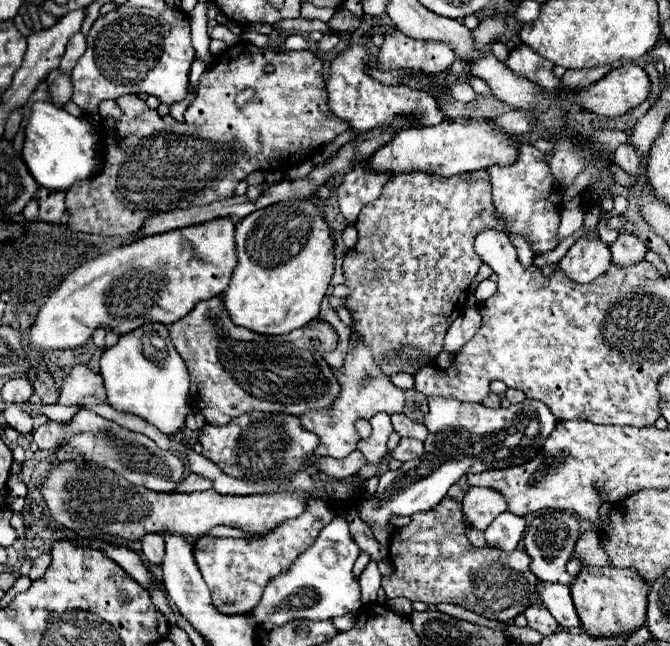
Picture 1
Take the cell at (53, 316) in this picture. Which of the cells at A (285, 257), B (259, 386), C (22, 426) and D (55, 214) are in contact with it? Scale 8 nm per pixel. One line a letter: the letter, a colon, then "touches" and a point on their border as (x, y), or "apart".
A: touches (236, 259)
B: touches (193, 307)
C: apart
D: apart

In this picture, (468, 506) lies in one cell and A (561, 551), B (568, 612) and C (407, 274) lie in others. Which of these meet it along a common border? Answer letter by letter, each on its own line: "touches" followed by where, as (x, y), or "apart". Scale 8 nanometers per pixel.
A: apart
B: apart
C: apart

